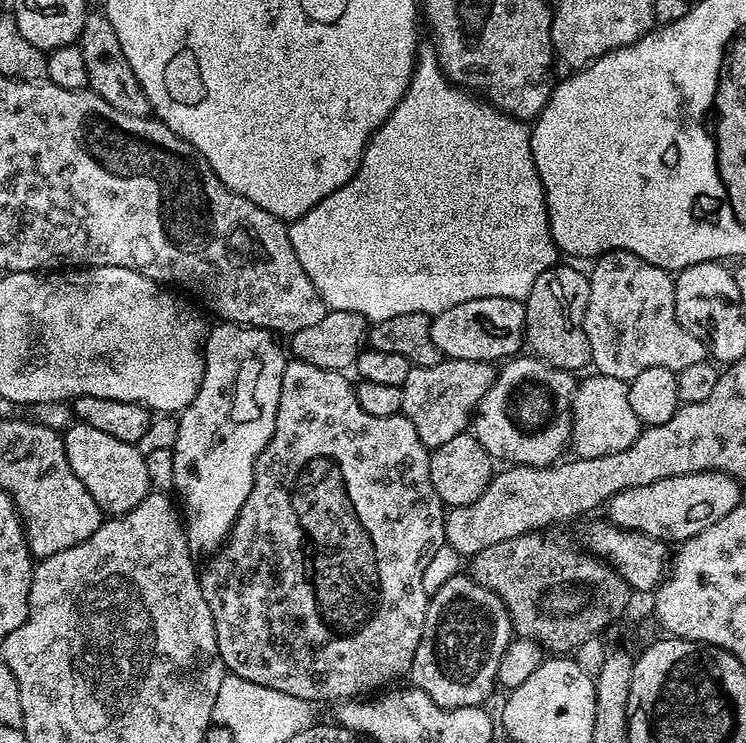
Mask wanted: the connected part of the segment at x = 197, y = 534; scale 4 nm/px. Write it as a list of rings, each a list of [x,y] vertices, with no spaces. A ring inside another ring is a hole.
[[[227,322],[217,323],[217,328],[207,333],[204,341],[204,373],[202,374],[202,382],[198,386],[198,394],[194,394],[194,402],[190,402],[190,406],[186,406],[183,412],[179,413],[178,419],[178,438],[176,444],[172,448],[172,457],[174,458],[174,492],[184,499],[182,503],[182,516],[186,521],[186,531],[188,533],[188,549],[197,557],[211,557],[224,547],[225,540],[228,539],[228,533],[232,531],[234,522],[238,518],[238,514],[242,510],[242,506],[246,502],[246,498],[250,498],[250,490],[254,486],[254,470],[256,469],[256,459],[262,454],[262,450],[270,442],[270,438],[274,434],[274,426],[276,425],[276,415],[278,414],[278,398],[282,394],[282,374],[286,363],[286,352],[275,344],[273,333],[265,332],[263,328],[246,328],[238,324],[230,324]]]

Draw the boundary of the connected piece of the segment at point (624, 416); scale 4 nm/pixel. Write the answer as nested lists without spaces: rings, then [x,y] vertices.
[[[591,374],[581,379],[572,395],[572,438],[570,448],[579,459],[602,458],[611,452],[634,446],[642,425],[628,397],[628,384],[618,378]]]

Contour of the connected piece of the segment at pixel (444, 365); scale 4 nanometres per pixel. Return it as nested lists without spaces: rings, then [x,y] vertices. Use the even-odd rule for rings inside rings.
[[[442,358],[438,366],[413,366],[402,388],[402,414],[414,422],[418,438],[429,449],[443,446],[450,438],[469,431],[480,399],[496,381],[497,369],[486,360],[449,360]]]

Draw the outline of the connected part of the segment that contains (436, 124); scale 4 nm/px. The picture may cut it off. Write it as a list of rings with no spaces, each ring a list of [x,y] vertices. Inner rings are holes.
[[[421,47],[406,94],[398,102],[398,106],[394,106],[390,118],[386,118],[384,125],[368,140],[354,178],[350,178],[346,186],[334,190],[334,194],[322,198],[322,202],[302,214],[302,218],[288,224],[290,246],[298,262],[302,262],[302,270],[306,270],[310,282],[320,291],[324,303],[331,311],[353,312],[372,324],[377,324],[386,318],[395,318],[397,314],[435,314],[450,310],[450,306],[458,306],[458,302],[470,302],[470,298],[527,298],[530,286],[538,282],[538,274],[556,267],[558,263],[558,249],[550,234],[544,187],[538,178],[538,170],[534,166],[530,150],[531,137],[532,133],[525,121],[515,120],[513,116],[499,112],[487,100],[477,98],[471,91],[462,90],[459,84],[453,84],[440,68],[435,48]]]

